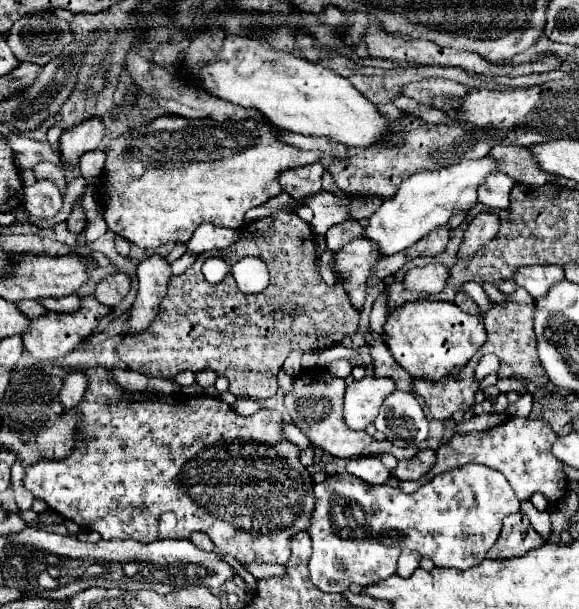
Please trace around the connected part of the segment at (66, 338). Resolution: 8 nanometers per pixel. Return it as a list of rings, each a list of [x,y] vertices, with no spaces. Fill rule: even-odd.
[[[86,295],[80,299],[80,309],[76,313],[46,313],[44,317],[32,319],[30,327],[26,329],[26,335],[22,335],[26,349],[40,359],[56,359],[66,353],[70,353],[80,341],[84,341],[92,329],[98,327],[100,319],[110,315],[114,309],[102,305],[94,295]]]

